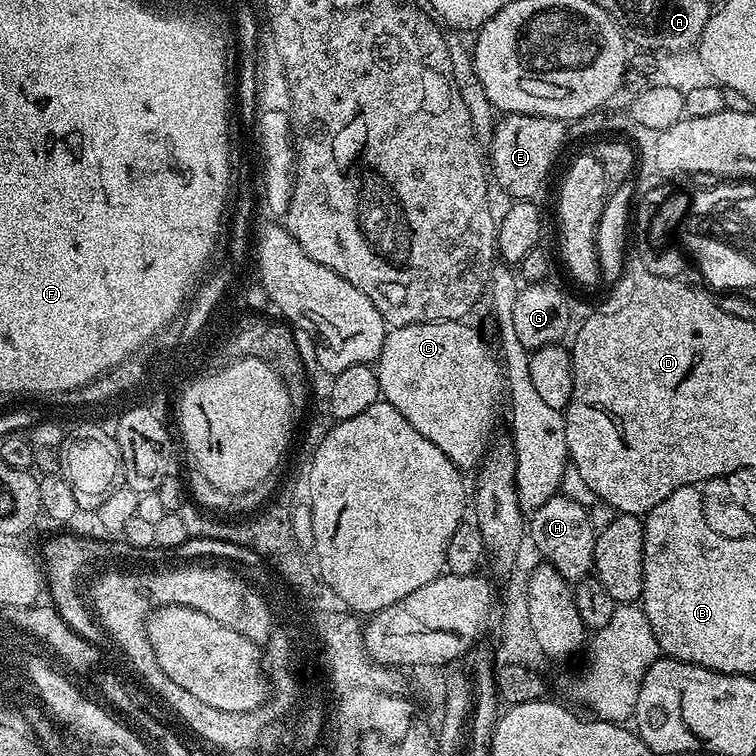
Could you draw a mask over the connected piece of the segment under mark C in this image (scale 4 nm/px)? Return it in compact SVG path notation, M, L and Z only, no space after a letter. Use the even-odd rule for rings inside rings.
M439 320L433 324L411 324L392 328L382 342L380 356L374 362L383 403L394 406L422 438L434 442L450 462L461 470L475 469L490 447L488 435L496 424L496 407L505 395L505 373L497 353L480 337L476 328L464 320Z

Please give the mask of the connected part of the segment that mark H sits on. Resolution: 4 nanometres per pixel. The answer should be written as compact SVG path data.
M562 494L552 496L534 511L526 524L530 544L541 552L543 563L554 566L569 582L584 579L594 568L594 546L597 530L591 525L589 509Z

